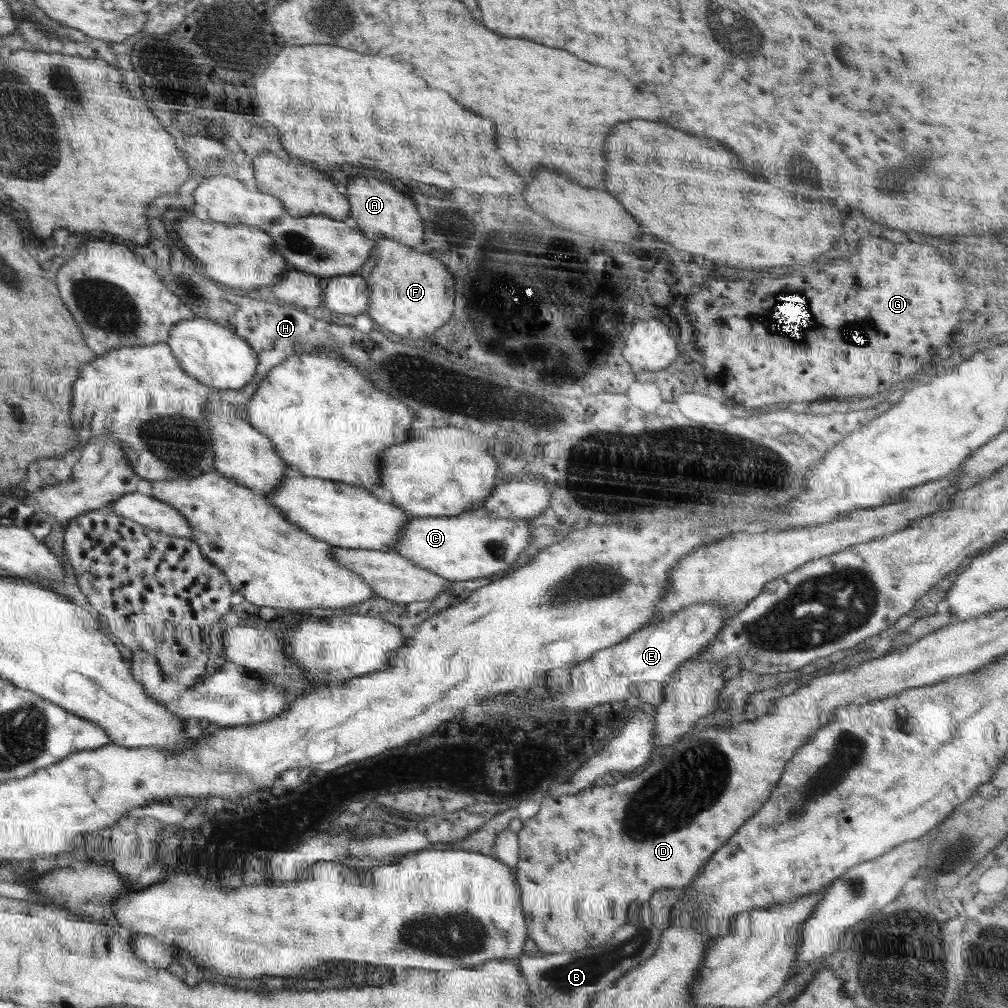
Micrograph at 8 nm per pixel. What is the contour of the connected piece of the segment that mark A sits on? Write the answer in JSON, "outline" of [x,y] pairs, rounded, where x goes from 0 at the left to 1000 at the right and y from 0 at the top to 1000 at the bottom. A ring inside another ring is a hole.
{"outline":[[[353,177],[349,181],[345,181],[345,194],[347,198],[347,206],[349,206],[349,216],[353,218],[353,222],[357,224],[357,228],[363,229],[381,236],[381,234],[403,244],[413,244],[421,238],[421,224],[419,224],[419,216],[411,206],[411,200],[407,196],[403,196],[399,190],[393,190],[389,185],[379,183],[373,177]],[[367,226],[375,226],[379,232],[367,228]]]}

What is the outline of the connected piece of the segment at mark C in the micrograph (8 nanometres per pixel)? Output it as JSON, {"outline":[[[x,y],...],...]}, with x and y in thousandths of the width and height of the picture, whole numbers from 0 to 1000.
{"outline":[[[469,508],[458,509],[447,513],[411,513],[398,526],[398,533],[390,544],[397,552],[404,554],[417,563],[422,563],[431,569],[437,569],[444,575],[466,575],[501,569],[506,566],[506,561],[529,540],[527,520],[524,514],[488,514],[487,512],[472,512]]]}

